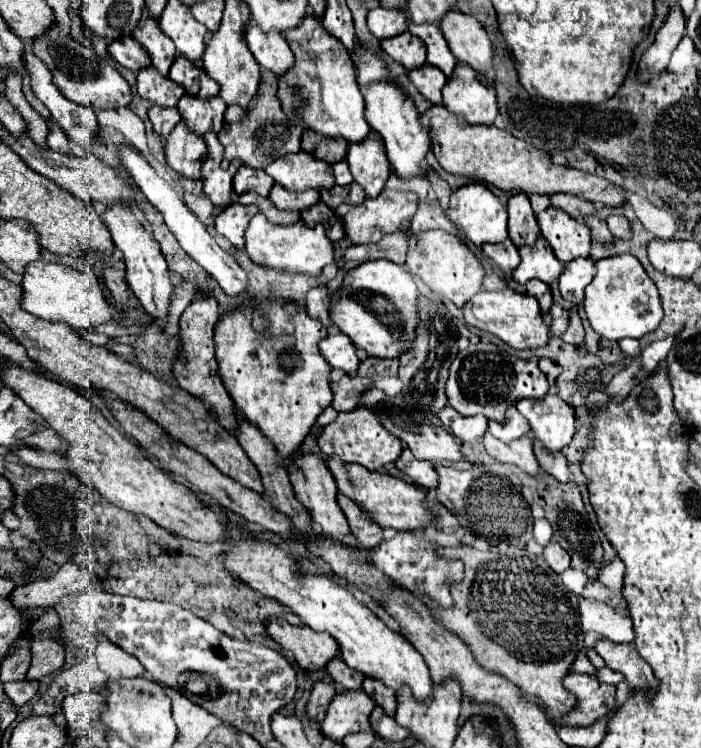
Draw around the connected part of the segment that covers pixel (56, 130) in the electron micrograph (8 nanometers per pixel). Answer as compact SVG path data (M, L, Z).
M52 118L48 120L48 126L49 126L49 133L47 135L48 146L55 151L59 151L60 153L74 155L73 152L68 148L67 136Z

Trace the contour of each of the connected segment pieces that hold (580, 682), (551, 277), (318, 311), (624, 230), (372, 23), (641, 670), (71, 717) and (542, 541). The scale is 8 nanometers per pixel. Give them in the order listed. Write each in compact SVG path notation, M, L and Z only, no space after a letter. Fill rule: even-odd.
M569 673L563 679L565 687L577 695L579 705L557 719L559 725L591 725L599 717L607 715L615 705L615 687L599 683L595 675L579 675Z
M539 235L539 239L533 245L519 247L521 263L511 271L511 277L515 281L511 279L507 285L513 291L531 291L533 297L537 293L543 313L549 313L553 297L549 295L549 299L545 299L545 297L541 297L541 291L549 291L549 285L545 285L545 283L551 283L559 277L559 273L563 271L563 263L557 261L551 245L545 245L545 243L547 241ZM529 279L533 279L533 281L529 281ZM521 283L525 283L525 285L521 285Z
M319 285L319 287L313 287L307 291L305 295L305 307L307 307L307 313L315 319L321 319L327 327L331 325L331 319L329 319L329 291L325 285Z
M609 217L607 223L609 223L609 231L611 231L617 239L625 239L625 237L631 235L629 221L627 221L625 217Z
M375 7L367 15L367 25L377 39L387 39L407 31L407 15L401 9Z
M599 639L595 643L595 651L605 659L609 669L625 675L625 681L633 691L645 689L649 697L655 693L657 689L655 675L649 663L637 653L635 645L623 645L623 643L613 643L609 639Z
M75 693L63 701L63 713L67 717L67 727L71 725L91 725L101 719L101 707L105 699L99 693Z
M537 519L533 533L535 533L535 539L537 539L539 545L547 545L553 531L551 531L551 525L549 525L547 519Z

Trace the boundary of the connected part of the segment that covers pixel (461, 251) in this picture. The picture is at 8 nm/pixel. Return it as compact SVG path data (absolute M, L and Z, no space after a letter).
M439 229L421 231L409 237L409 253L407 253L409 273L421 277L421 281L443 297L451 299L457 307L463 307L475 293L481 289L483 281L483 265L475 257L475 253L455 235Z

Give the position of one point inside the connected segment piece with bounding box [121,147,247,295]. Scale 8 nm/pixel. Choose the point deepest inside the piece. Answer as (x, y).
(187, 229)

